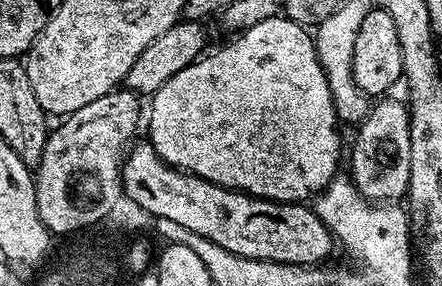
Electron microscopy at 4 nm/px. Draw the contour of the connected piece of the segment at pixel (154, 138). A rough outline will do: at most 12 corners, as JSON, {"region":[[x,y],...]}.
{"region":[[237,33],[151,95],[167,166],[271,202],[337,177],[313,35]]}

